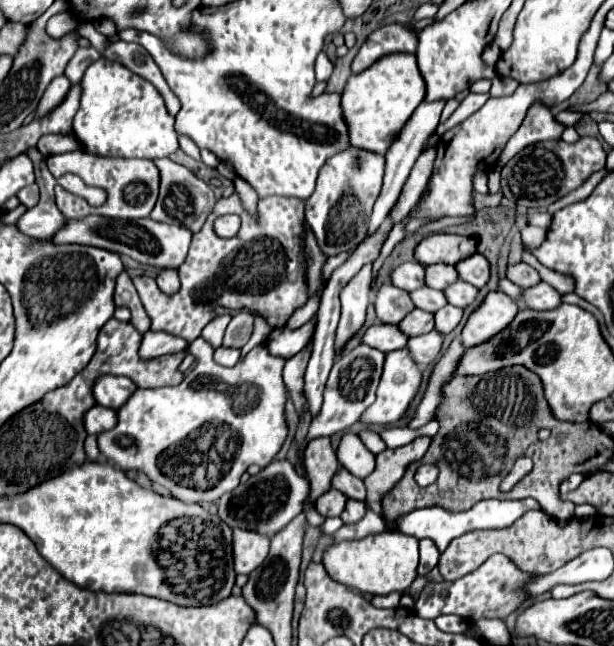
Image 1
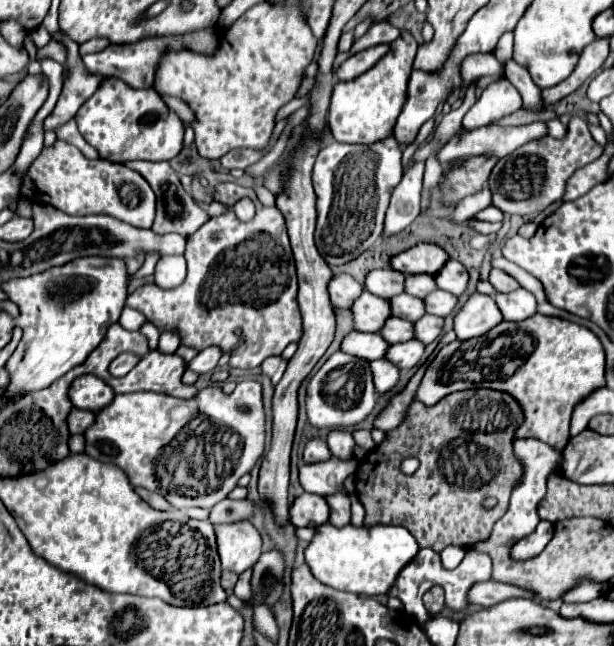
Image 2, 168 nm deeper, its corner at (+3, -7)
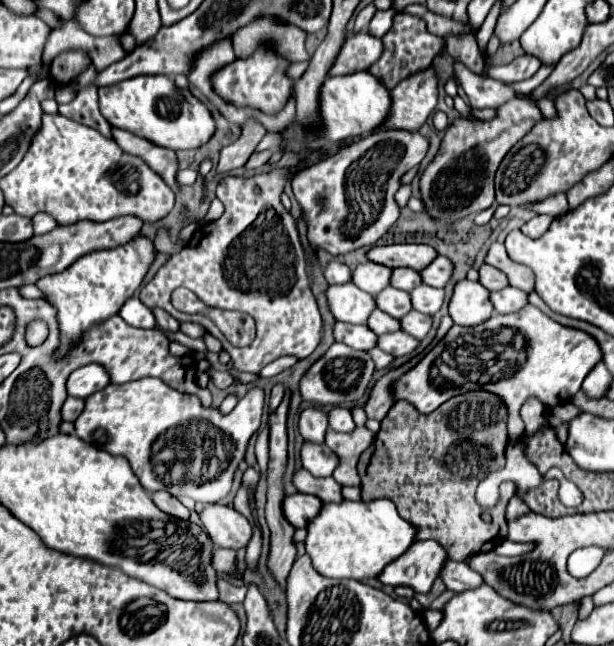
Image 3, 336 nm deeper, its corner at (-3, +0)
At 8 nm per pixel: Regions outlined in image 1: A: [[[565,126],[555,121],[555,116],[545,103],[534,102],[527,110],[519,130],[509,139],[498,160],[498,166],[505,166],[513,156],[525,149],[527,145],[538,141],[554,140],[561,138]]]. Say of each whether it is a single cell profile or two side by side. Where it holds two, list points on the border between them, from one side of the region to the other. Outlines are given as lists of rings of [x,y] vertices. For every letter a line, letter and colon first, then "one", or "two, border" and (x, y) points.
A: one

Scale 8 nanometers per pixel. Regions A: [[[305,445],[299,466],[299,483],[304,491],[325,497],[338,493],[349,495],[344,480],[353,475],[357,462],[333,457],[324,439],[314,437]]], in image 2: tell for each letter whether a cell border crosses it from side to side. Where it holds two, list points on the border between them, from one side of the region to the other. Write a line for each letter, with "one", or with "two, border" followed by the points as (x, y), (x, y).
A: two, border (333, 457), (326, 461), (317, 461), (314, 464), (301, 462)

